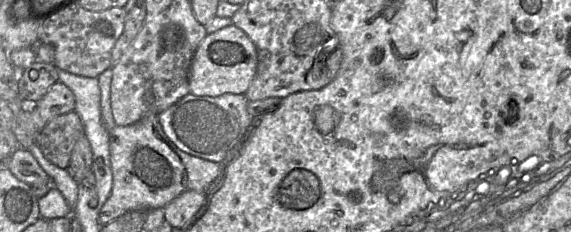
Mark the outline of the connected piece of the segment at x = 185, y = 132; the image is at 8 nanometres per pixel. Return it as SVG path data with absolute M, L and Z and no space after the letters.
M187 94L158 114L165 135L176 147L195 157L222 164L233 147L246 134L252 116L247 111L248 99L242 94L218 97Z

